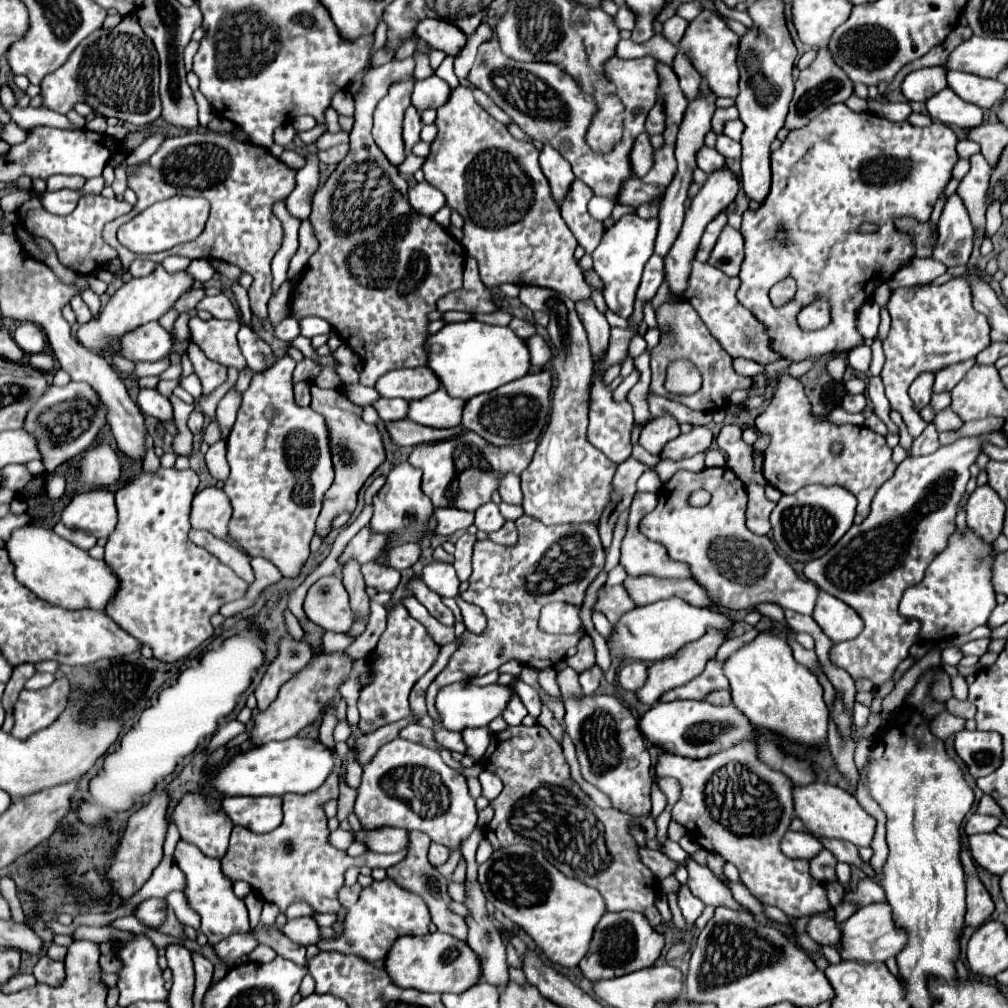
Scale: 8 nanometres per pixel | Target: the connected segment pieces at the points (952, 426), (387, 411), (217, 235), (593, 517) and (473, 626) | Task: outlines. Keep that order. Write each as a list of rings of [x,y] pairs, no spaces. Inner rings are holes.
[[[945,407],[943,411],[939,411],[939,413],[935,415],[933,423],[935,423],[935,427],[937,427],[939,433],[941,433],[941,431],[955,431],[955,429],[959,429],[959,427],[963,425],[961,417],[959,417],[951,407]]]
[[[379,397],[373,407],[379,413],[381,421],[397,421],[397,419],[405,419],[405,409],[407,409],[407,401],[405,399],[385,399]]]
[[[193,131],[181,137],[165,139],[163,145],[147,161],[137,163],[135,173],[127,175],[127,187],[137,195],[133,211],[107,223],[103,231],[105,241],[121,255],[125,269],[129,269],[131,261],[137,257],[155,263],[161,263],[169,255],[185,255],[189,259],[221,259],[225,263],[241,267],[253,277],[253,285],[249,287],[251,313],[259,323],[269,319],[267,303],[271,299],[271,259],[283,243],[283,227],[281,221],[273,215],[273,205],[277,201],[283,201],[295,189],[293,169],[275,159],[267,149],[237,141],[233,137],[227,137],[227,133]],[[173,195],[199,195],[209,201],[211,213],[203,233],[191,243],[183,243],[165,253],[155,253],[149,257],[135,255],[129,249],[121,247],[115,237],[119,225],[141,213],[145,207]]]
[[[521,287],[519,295],[521,303],[529,309],[537,309],[549,315],[547,335],[549,345],[553,351],[551,357],[551,371],[555,375],[555,387],[551,393],[551,415],[549,423],[543,431],[543,437],[537,445],[537,451],[533,455],[533,461],[529,467],[521,473],[521,491],[523,491],[523,511],[529,517],[539,519],[545,525],[565,525],[565,523],[599,523],[605,507],[611,503],[613,493],[613,477],[617,471],[617,465],[609,461],[599,449],[595,449],[587,439],[587,411],[589,411],[589,389],[593,379],[593,361],[589,353],[587,333],[577,317],[575,303],[569,301],[561,293],[553,293],[551,289],[537,289],[537,287]]]
[[[457,597],[457,605],[461,609],[463,623],[465,623],[467,631],[471,631],[475,635],[481,635],[485,631],[485,615],[483,615],[483,611],[477,605],[465,603],[461,597]]]

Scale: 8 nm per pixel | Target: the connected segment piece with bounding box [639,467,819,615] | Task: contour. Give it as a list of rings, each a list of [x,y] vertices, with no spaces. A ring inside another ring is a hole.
[[[727,467],[703,469],[699,473],[681,471],[661,487],[657,507],[641,519],[639,529],[647,539],[665,545],[671,559],[689,563],[693,579],[717,597],[717,605],[731,611],[745,611],[771,601],[783,609],[811,615],[819,587],[799,579],[791,565],[775,551],[769,537],[755,535],[745,527],[745,507],[745,487]],[[697,489],[711,493],[711,501],[705,507],[687,505],[687,497]]]

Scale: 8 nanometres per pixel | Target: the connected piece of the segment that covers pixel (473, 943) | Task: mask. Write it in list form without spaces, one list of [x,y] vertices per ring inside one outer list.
[[[477,883],[467,887],[465,905],[471,911],[471,915],[465,917],[469,923],[467,943],[481,963],[479,981],[491,983],[497,989],[501,989],[509,983],[509,969],[505,963],[505,945],[503,945],[497,929],[493,927],[493,923],[487,917],[485,897]]]

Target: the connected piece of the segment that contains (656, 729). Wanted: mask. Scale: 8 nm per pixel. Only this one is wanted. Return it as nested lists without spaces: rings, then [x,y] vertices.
[[[659,701],[639,719],[639,731],[655,747],[689,759],[701,759],[717,751],[725,751],[737,741],[745,741],[753,735],[753,727],[745,721],[745,717],[741,717],[741,713],[737,713],[733,705],[715,707],[707,701]]]

